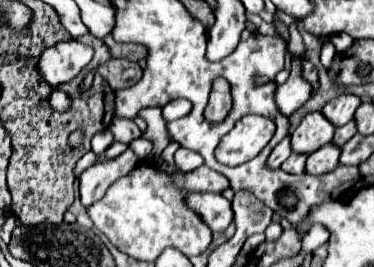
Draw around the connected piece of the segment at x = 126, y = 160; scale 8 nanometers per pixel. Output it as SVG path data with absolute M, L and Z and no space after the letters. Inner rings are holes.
M127 149L117 159L95 163L87 171L83 171L81 177L79 177L81 205L89 207L89 205L97 203L105 195L107 187L113 185L119 177L127 175L129 171L133 171L133 167L137 167L139 161L141 159L131 149Z

